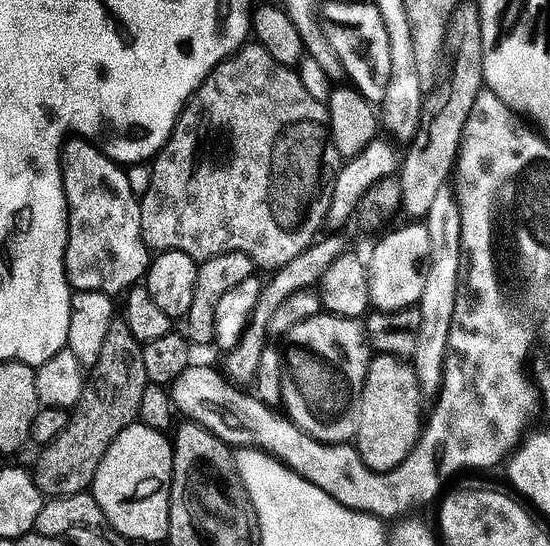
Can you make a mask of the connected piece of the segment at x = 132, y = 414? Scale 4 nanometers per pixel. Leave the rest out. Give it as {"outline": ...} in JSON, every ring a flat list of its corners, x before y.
{"outline":[[115,320,107,328,104,347,100,347,100,359,96,359,96,363,89,370,84,395,70,413,70,423,64,435,60,435,60,439,56,439,51,445,45,446,41,450,42,458,39,459,38,466,33,466,34,481,40,487,43,497,53,499,87,492,93,486,96,471,100,471,100,462,104,460,104,455,108,455,108,447,112,447,116,435,120,435,120,431,139,420,140,403,143,402,145,389,150,386,148,371,144,371,142,347,142,342,134,338,125,320]]}

